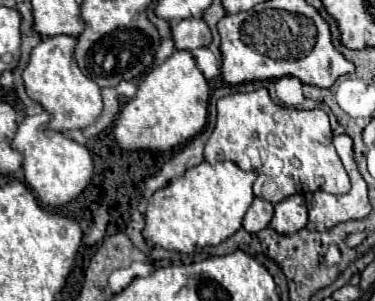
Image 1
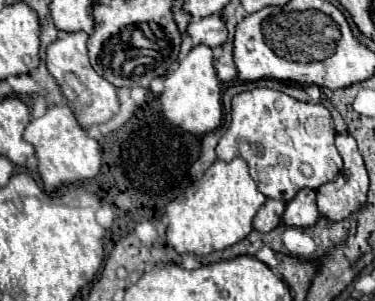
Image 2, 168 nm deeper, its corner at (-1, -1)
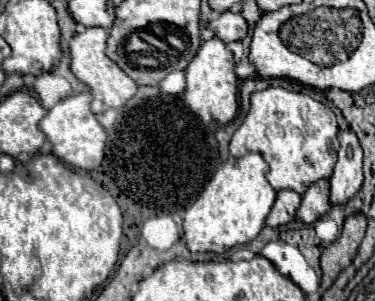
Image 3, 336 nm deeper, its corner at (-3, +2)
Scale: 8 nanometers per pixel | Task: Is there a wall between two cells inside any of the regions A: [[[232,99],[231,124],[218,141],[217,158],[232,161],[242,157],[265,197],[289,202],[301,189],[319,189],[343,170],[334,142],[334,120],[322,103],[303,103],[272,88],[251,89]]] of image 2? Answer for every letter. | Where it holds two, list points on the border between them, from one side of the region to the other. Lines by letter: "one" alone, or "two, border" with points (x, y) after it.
A: one

